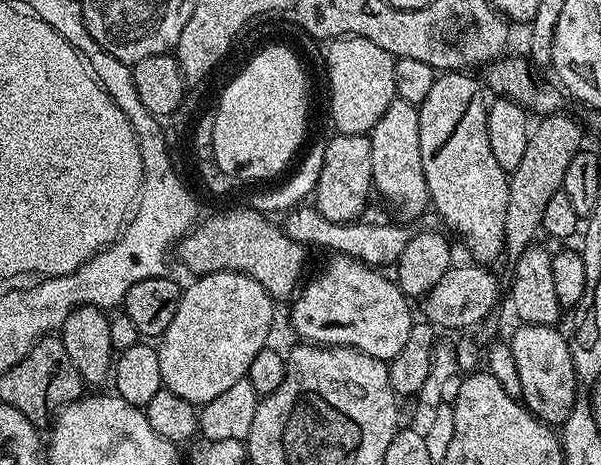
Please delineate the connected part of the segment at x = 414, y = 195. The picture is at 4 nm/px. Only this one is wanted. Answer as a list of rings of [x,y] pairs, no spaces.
[[[396,98],[389,110],[381,114],[377,126],[370,130],[371,153],[373,154],[373,174],[371,183],[374,191],[383,195],[383,200],[396,212],[398,219],[403,222],[415,222],[428,211],[429,197],[425,182],[425,166],[421,166],[421,138],[419,137],[419,109],[416,105]]]

